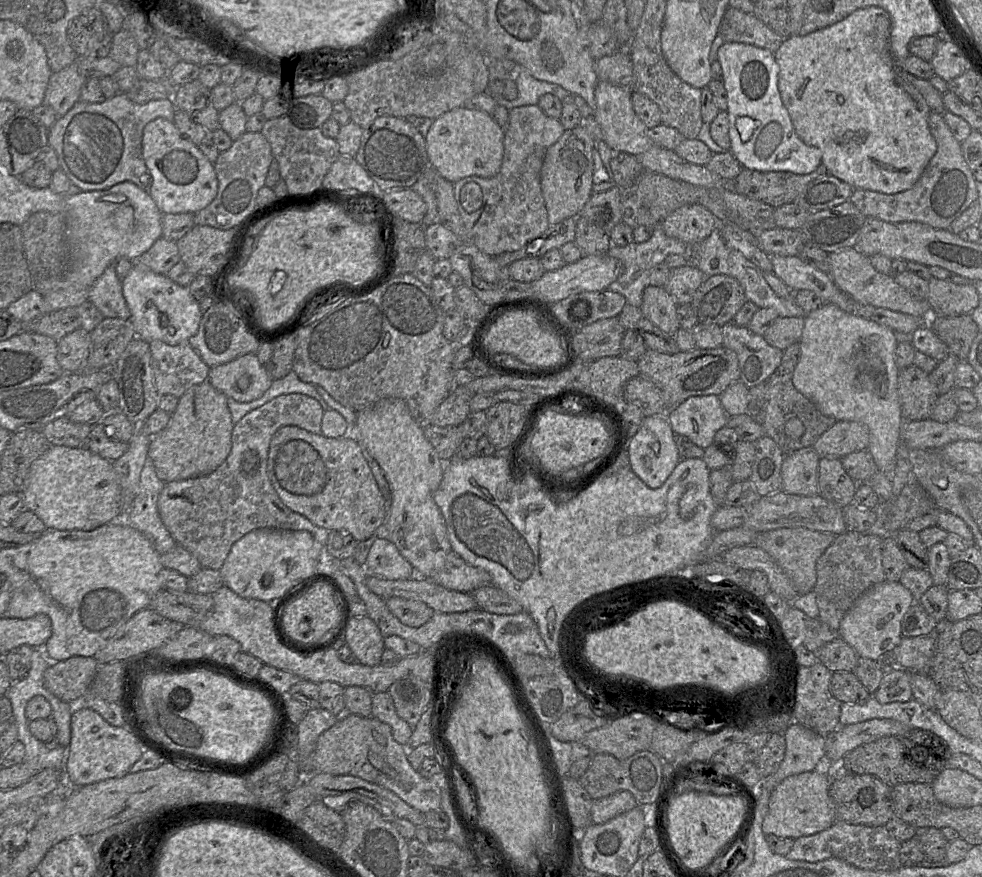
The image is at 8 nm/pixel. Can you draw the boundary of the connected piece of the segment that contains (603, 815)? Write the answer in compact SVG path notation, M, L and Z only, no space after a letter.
M620 790L608 796L594 799L591 807L591 822L605 823L636 806L638 806L637 800L627 790Z

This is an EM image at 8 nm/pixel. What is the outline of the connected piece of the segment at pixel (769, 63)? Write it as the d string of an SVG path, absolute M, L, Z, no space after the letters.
M724 43L718 49L718 61L727 91L730 152L742 167L761 172L810 174L822 163L822 151L806 145L796 134L789 112L778 89L779 66L772 51L744 43Z

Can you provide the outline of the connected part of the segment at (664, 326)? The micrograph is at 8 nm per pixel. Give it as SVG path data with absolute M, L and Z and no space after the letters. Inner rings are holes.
M648 285L643 292L641 310L644 318L672 336L681 328L677 317L677 306L674 298L664 287Z

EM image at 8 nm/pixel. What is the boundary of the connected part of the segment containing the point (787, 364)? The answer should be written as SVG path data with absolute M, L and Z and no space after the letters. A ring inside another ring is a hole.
M796 342L783 351L781 364L775 372L760 384L749 388L747 414L772 438L784 455L806 447L813 447L819 437L836 422L822 414L817 407L793 384L793 375L800 358L800 343Z

